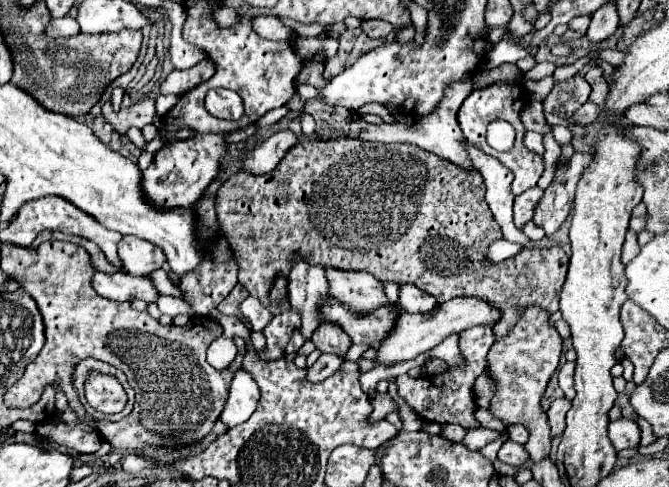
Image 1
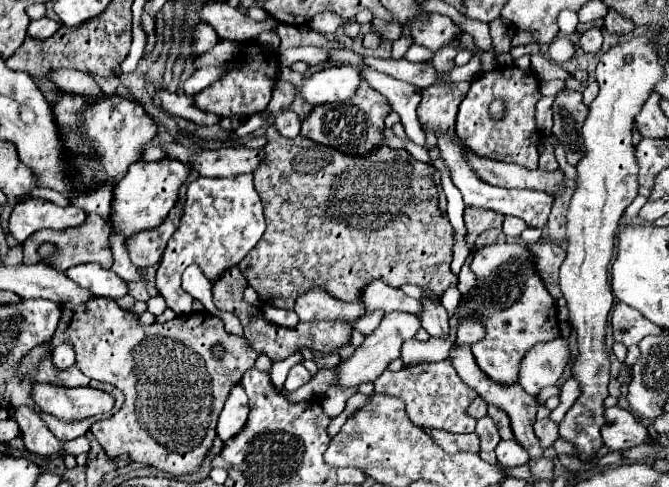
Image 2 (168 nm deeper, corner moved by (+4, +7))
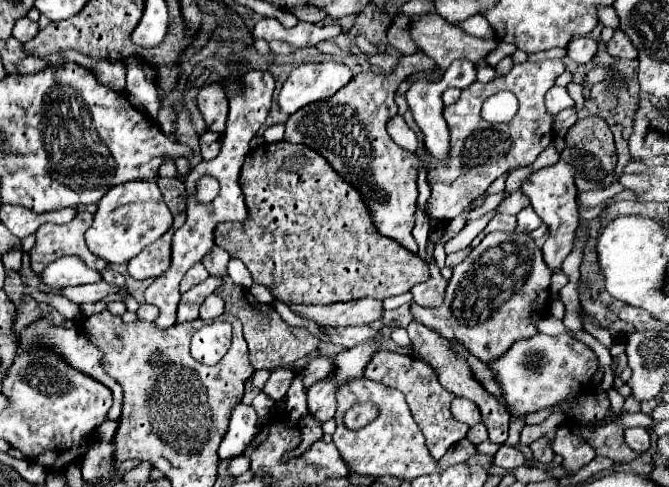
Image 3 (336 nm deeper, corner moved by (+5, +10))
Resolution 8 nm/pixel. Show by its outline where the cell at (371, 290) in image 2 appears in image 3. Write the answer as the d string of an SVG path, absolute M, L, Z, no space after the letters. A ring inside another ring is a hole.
M489 232L481 240L481 244L475 250L471 250L471 254L461 264L453 268L453 286L445 288L443 304L437 308L423 308L413 304L411 312L417 322L439 332L443 338L465 346L469 354L477 356L487 364L499 358L515 340L537 334L535 320L541 318L541 312L545 310L545 300L551 298L549 282L551 282L551 272L541 256L541 250L527 234Z

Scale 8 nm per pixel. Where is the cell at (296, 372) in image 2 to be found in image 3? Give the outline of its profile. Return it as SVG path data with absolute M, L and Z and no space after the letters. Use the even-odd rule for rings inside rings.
M277 368L277 370L273 370L271 376L269 376L269 380L267 380L265 386L263 386L263 392L265 392L273 402L279 402L279 400L287 394L287 390L289 390L289 386L291 386L293 372L295 372L295 370L291 370L291 368Z

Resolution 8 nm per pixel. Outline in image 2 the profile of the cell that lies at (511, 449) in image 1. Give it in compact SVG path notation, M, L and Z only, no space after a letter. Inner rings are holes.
M500 441L496 447L496 457L504 467L516 467L528 463L528 451L518 441Z

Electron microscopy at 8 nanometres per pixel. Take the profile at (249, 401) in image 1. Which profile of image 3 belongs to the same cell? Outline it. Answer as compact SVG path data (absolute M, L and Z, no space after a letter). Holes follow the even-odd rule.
M237 404L231 414L229 430L219 446L219 458L231 460L231 458L241 456L245 452L245 448L249 446L249 440L253 440L253 436L259 432L259 428L261 426L257 422L257 414L255 414L253 406Z

